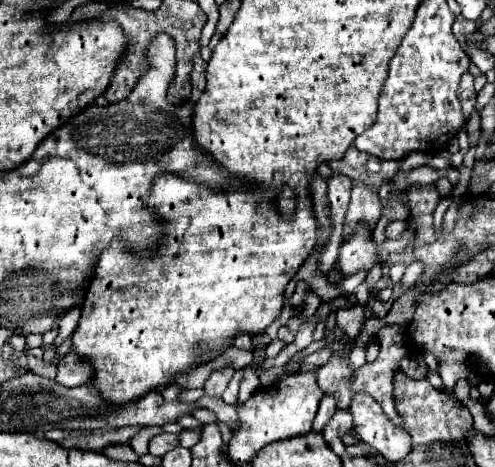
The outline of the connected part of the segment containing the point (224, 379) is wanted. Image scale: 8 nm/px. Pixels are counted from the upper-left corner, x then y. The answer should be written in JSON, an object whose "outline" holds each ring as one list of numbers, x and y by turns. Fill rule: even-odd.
{"outline":[[226,368,224,372,214,372,208,380,206,380,206,386,204,386,204,394,206,396,222,396,222,392,226,390,228,386,228,376,232,376,234,370]]}

